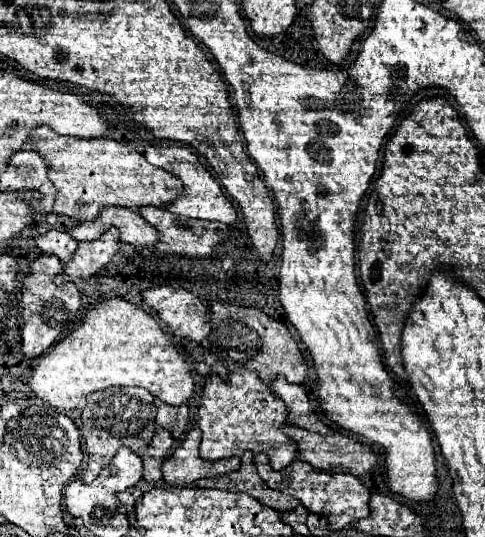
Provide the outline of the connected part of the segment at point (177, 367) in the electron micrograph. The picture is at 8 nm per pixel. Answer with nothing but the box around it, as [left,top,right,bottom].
[32,298,194,410]

